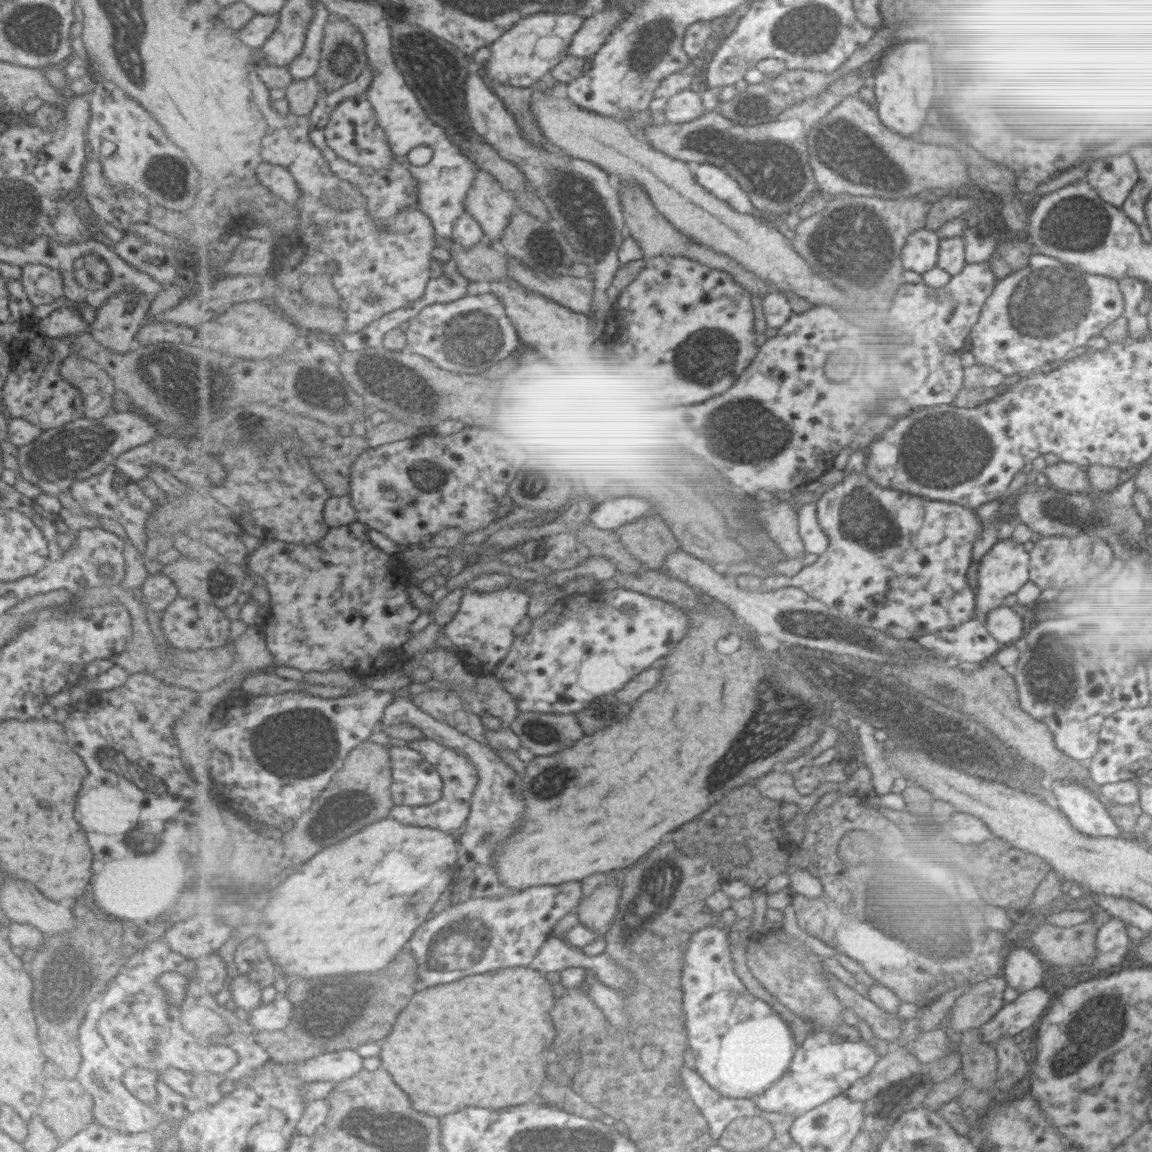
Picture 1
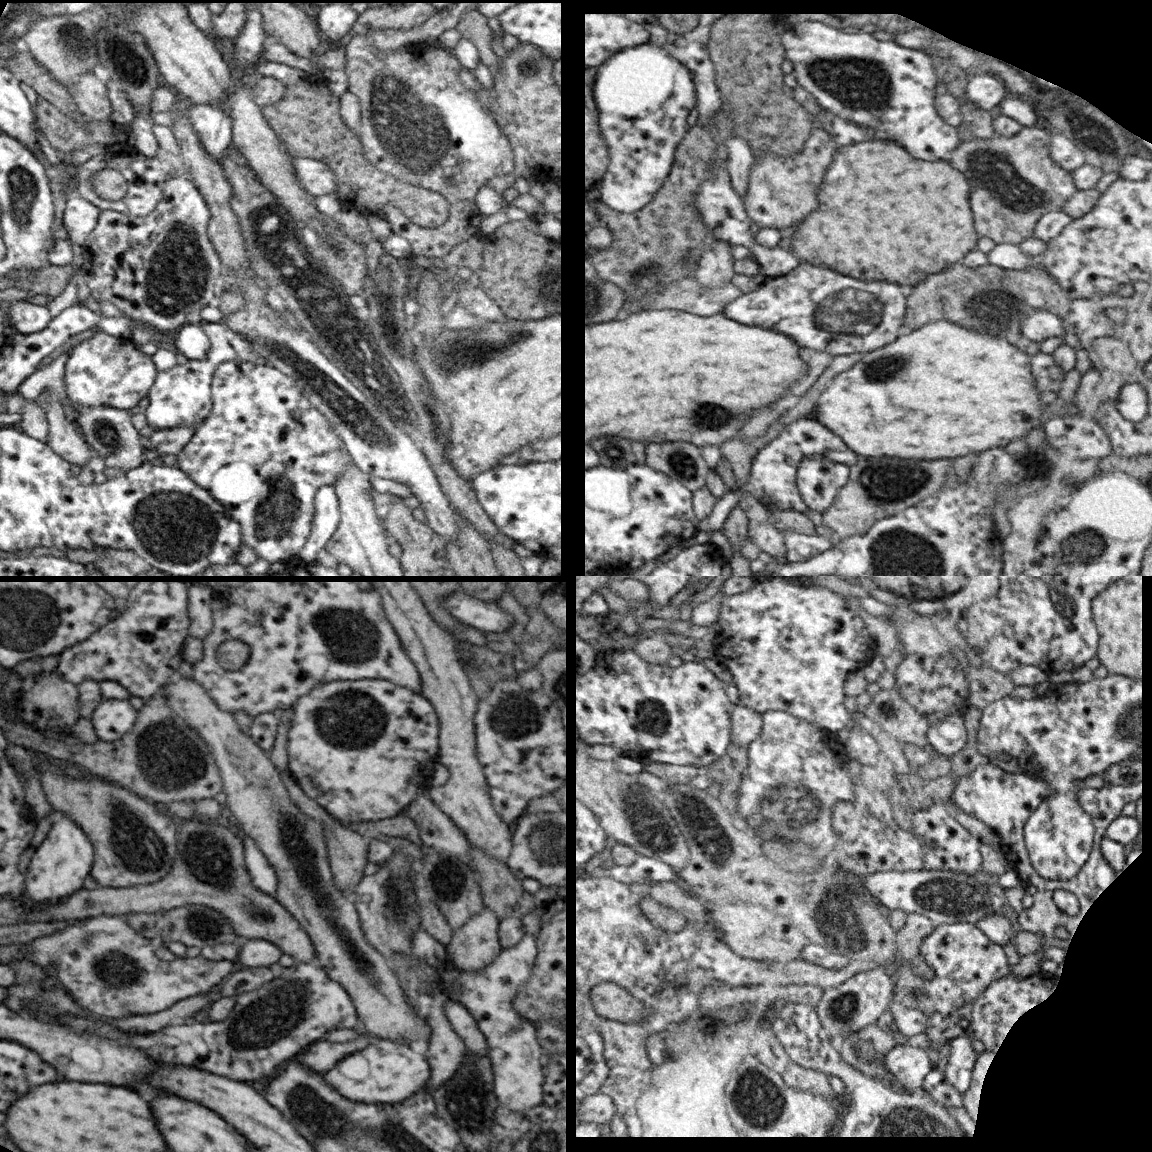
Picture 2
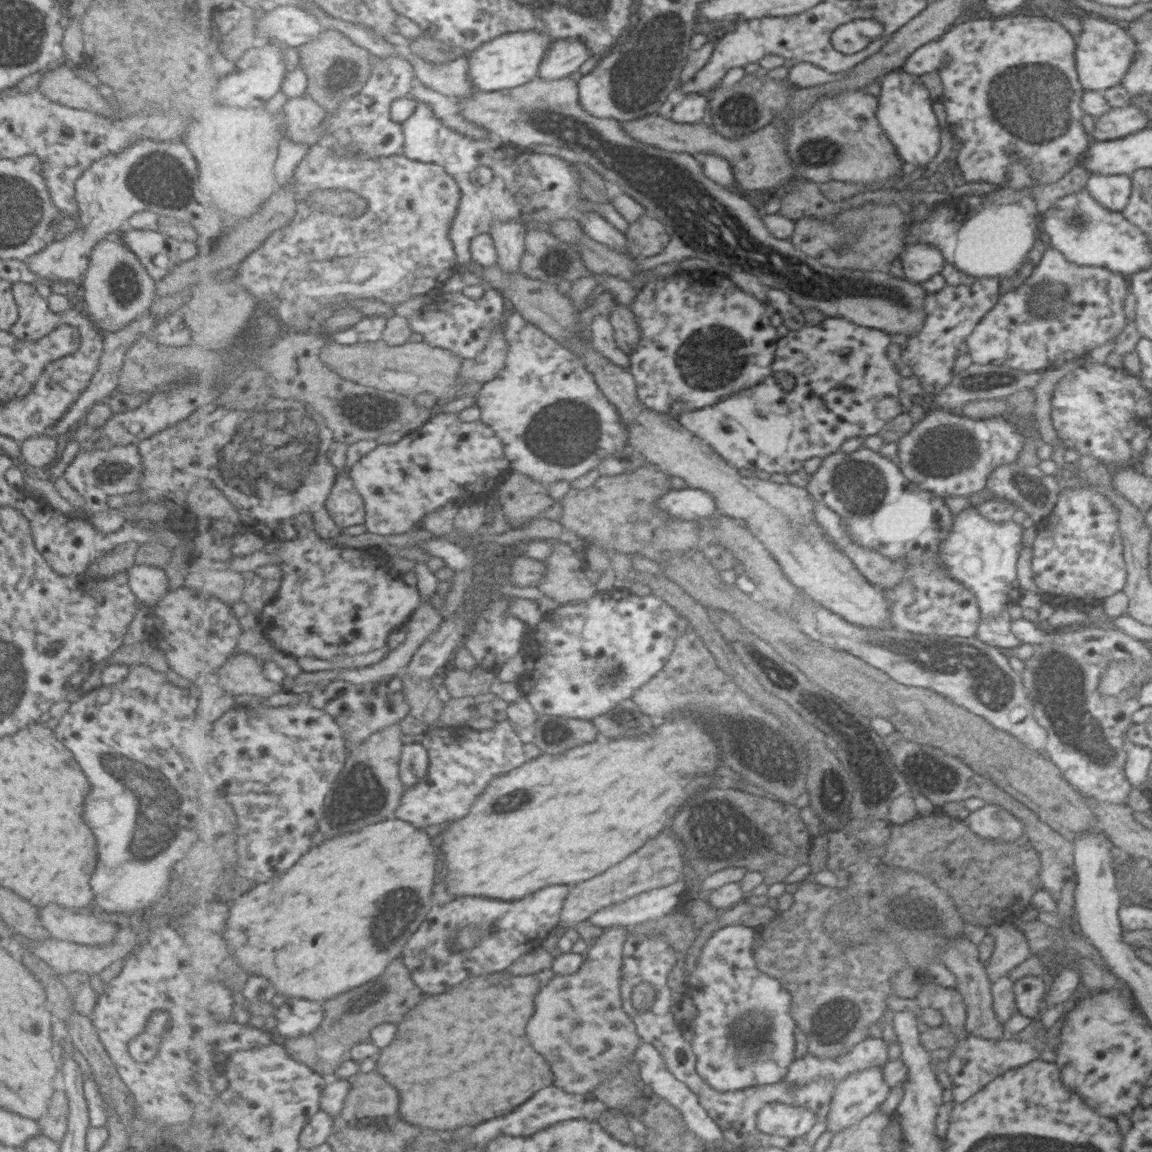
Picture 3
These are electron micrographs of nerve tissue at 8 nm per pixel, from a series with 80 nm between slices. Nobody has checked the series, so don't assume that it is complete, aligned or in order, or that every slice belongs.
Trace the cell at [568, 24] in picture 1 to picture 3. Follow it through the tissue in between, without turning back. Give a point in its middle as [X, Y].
[514, 60]

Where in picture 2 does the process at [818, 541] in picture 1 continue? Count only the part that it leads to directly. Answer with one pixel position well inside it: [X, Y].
[325, 515]

